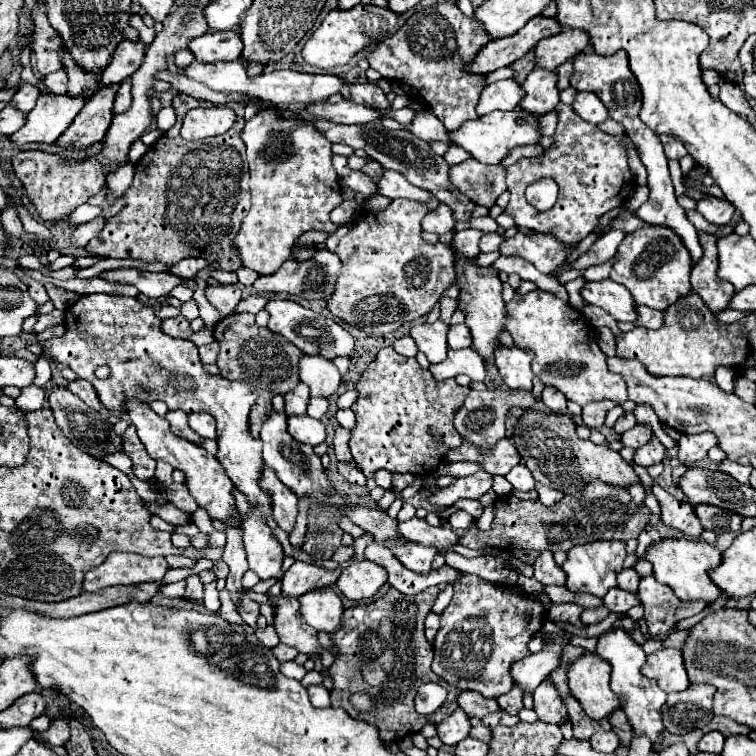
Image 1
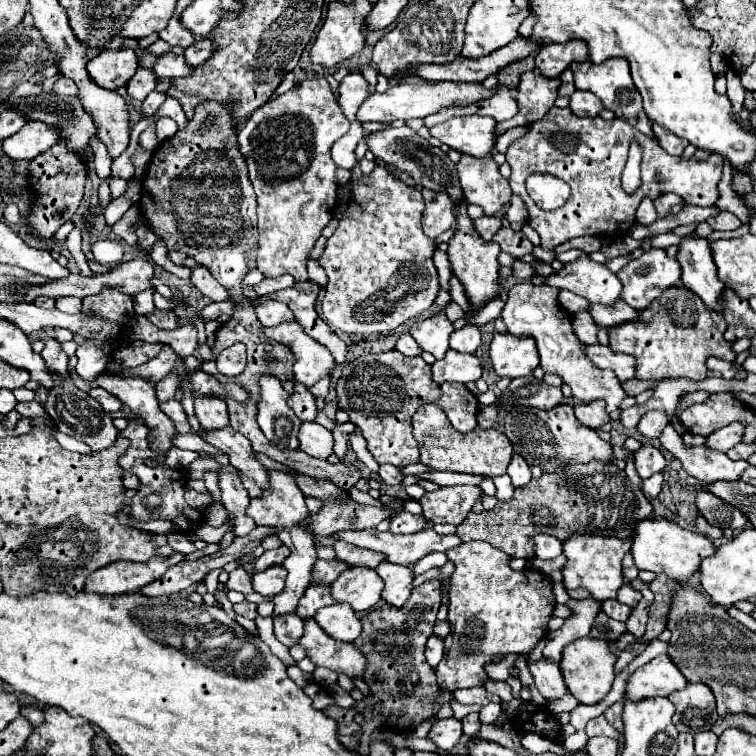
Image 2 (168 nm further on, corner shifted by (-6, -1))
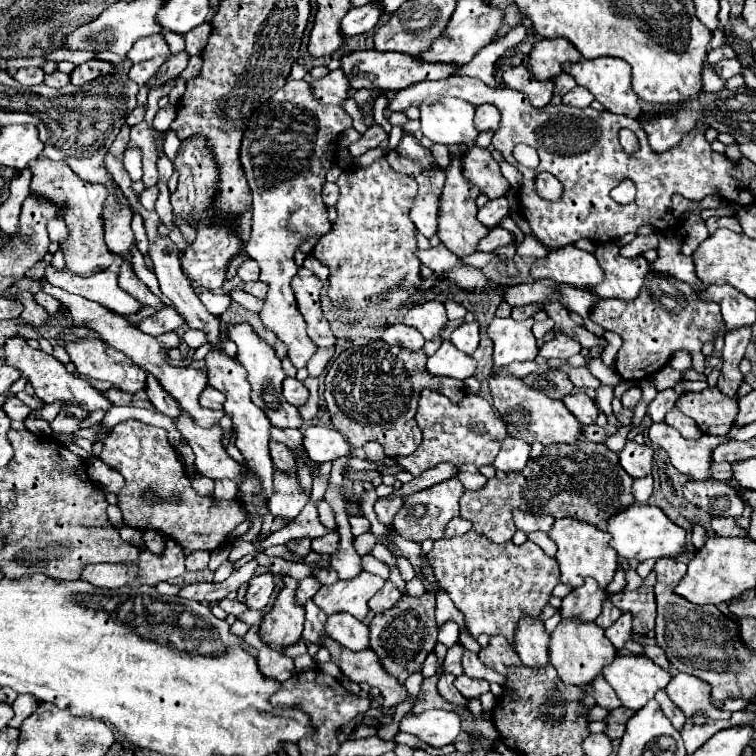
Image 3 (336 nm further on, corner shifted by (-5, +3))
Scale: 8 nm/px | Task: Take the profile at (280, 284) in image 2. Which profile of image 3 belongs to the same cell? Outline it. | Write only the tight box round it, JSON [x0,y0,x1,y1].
[245,281,267,299]

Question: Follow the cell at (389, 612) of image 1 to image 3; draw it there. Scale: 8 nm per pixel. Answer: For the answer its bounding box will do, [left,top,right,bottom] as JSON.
[369,593,437,683]

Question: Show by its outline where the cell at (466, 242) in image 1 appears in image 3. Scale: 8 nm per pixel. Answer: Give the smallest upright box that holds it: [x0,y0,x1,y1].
[477,197,509,229]

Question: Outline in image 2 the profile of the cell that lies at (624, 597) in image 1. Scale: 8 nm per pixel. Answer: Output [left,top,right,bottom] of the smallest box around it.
[602,599,630,621]

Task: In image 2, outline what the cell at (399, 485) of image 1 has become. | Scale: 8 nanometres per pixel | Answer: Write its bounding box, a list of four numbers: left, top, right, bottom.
[378,463,402,485]

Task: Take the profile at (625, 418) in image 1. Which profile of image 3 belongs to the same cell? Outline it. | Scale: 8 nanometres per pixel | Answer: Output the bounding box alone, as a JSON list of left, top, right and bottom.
[621,387,641,409]

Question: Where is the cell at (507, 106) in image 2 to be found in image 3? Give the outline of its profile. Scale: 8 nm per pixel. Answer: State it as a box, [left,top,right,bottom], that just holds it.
[475,103,499,131]

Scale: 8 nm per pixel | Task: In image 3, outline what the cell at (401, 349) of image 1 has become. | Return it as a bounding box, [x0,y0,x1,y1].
[381,323,425,351]

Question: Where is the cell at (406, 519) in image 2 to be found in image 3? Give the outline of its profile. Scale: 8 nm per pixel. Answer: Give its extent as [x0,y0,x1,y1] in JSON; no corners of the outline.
[375,497,403,525]

